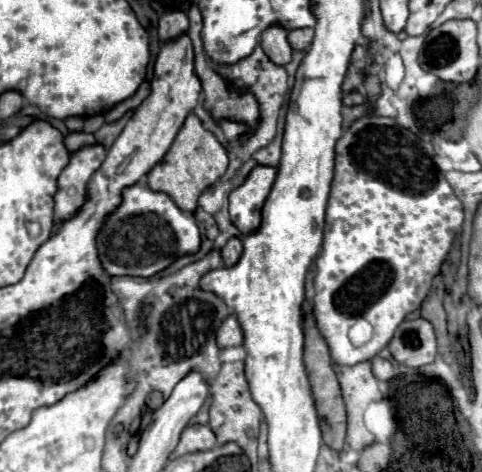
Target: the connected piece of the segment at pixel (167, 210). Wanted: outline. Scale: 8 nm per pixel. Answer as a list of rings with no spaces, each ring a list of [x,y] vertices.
[[[136,183],[122,189],[122,203],[104,221],[96,247],[108,275],[152,277],[180,255],[196,253],[200,249],[200,231],[192,213],[182,213],[166,193]]]

